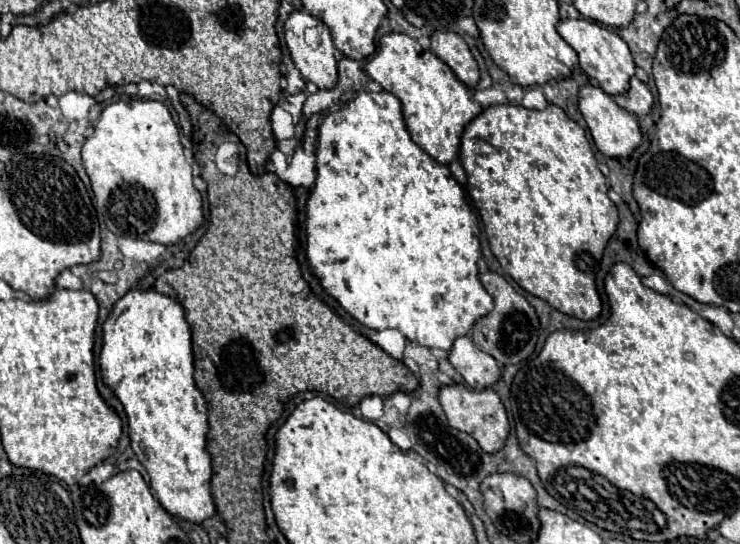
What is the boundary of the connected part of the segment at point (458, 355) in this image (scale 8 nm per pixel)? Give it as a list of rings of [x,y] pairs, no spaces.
[[[469,336],[455,340],[449,352],[449,362],[461,372],[473,390],[485,390],[501,380],[501,368],[495,358],[479,350]]]

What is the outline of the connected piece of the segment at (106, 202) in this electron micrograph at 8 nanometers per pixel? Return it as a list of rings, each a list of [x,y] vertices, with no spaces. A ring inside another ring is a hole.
[[[131,98],[131,100],[117,100],[113,104],[109,104],[103,112],[101,112],[101,118],[95,126],[95,132],[91,138],[87,138],[87,142],[83,144],[83,166],[91,178],[91,188],[95,192],[95,200],[97,200],[97,212],[103,216],[107,228],[117,234],[117,236],[129,236],[129,238],[139,238],[139,240],[149,240],[149,242],[157,242],[157,244],[175,244],[179,240],[183,240],[185,236],[193,234],[201,222],[203,222],[203,200],[201,200],[201,194],[199,190],[195,190],[193,186],[193,172],[191,172],[191,166],[187,164],[185,156],[183,156],[183,146],[181,146],[181,140],[179,140],[179,128],[177,124],[173,122],[169,110],[165,104],[161,102],[155,102],[155,100],[141,100],[141,98]]]

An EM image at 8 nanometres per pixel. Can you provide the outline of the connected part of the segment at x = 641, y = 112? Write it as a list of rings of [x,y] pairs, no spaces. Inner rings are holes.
[[[633,76],[631,78],[631,88],[623,94],[617,94],[615,102],[635,116],[645,116],[645,114],[651,112],[653,94],[637,76]]]

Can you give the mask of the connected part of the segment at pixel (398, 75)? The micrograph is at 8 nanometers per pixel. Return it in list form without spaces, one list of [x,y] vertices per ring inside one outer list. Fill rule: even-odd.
[[[391,32],[381,38],[377,54],[365,64],[365,72],[401,100],[403,118],[415,144],[445,166],[459,156],[461,134],[483,108],[473,100],[473,92],[441,58],[423,50],[417,40]]]

